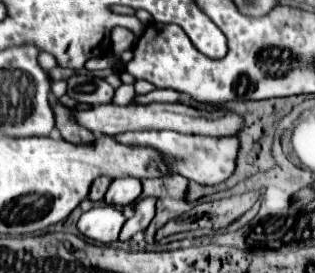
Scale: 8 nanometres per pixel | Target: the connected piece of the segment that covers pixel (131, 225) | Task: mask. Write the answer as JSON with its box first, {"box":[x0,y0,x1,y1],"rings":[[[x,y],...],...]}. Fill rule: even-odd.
{"box":[119,197,157,241],"rings":[[[155,197],[137,199],[137,203],[135,203],[135,207],[133,207],[133,217],[129,217],[129,219],[125,221],[123,229],[121,229],[121,235],[119,235],[121,241],[127,241],[127,239],[131,239],[133,233],[147,229],[149,221],[151,221],[153,215],[155,215],[155,201],[157,201]]]}

